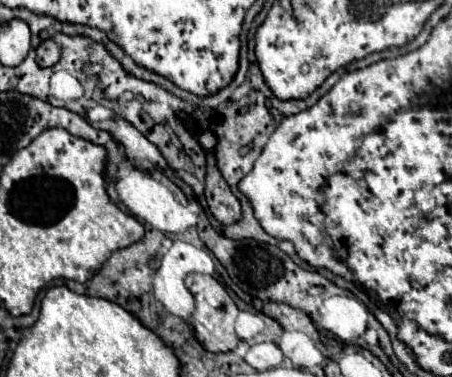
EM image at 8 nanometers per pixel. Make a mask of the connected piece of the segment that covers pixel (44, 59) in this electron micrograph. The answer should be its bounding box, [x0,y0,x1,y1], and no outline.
[37,38,61,68]

